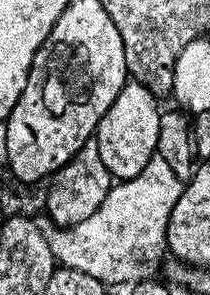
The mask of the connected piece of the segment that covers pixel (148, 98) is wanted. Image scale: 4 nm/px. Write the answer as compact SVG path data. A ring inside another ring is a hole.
M127 81L122 91L112 100L108 112L98 121L96 141L100 148L100 160L104 160L104 168L108 168L111 179L125 180L136 177L143 172L148 160L153 158L158 149L160 136L159 99L139 82Z

